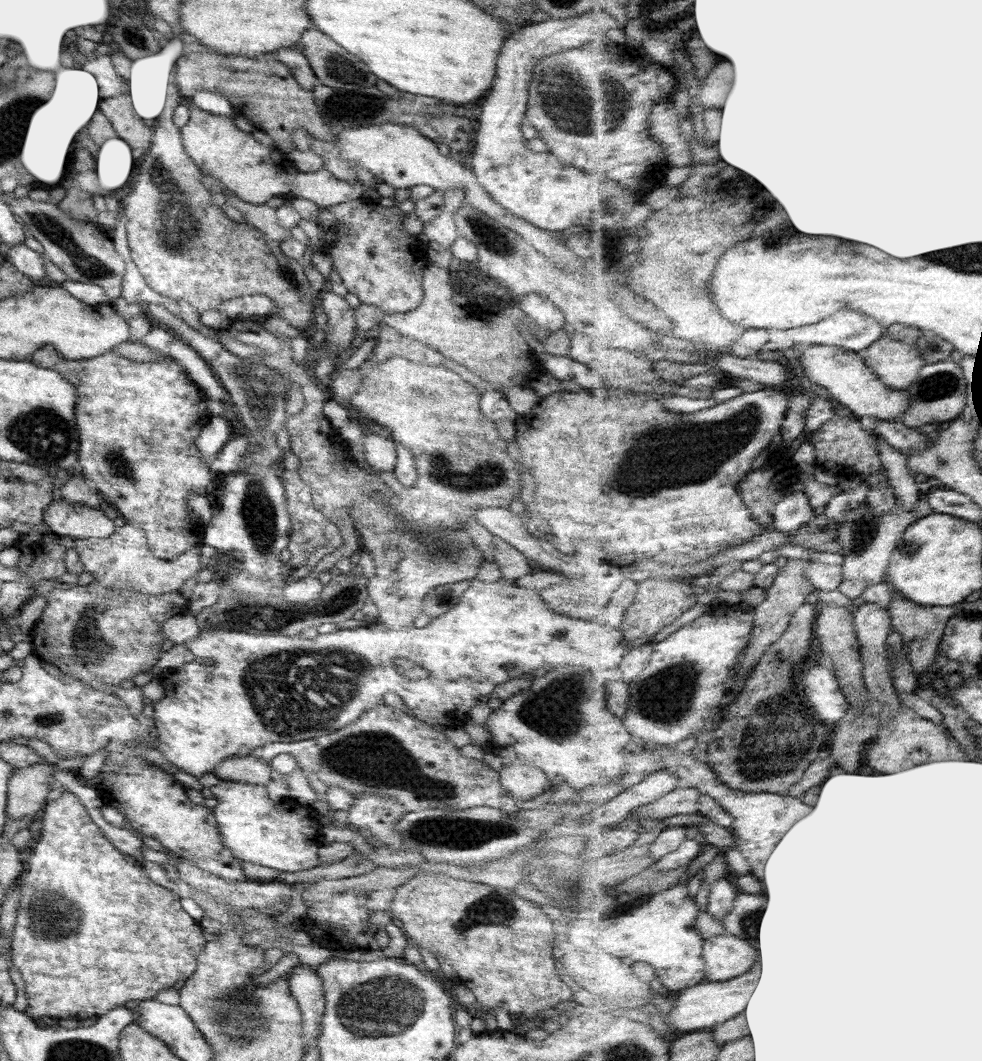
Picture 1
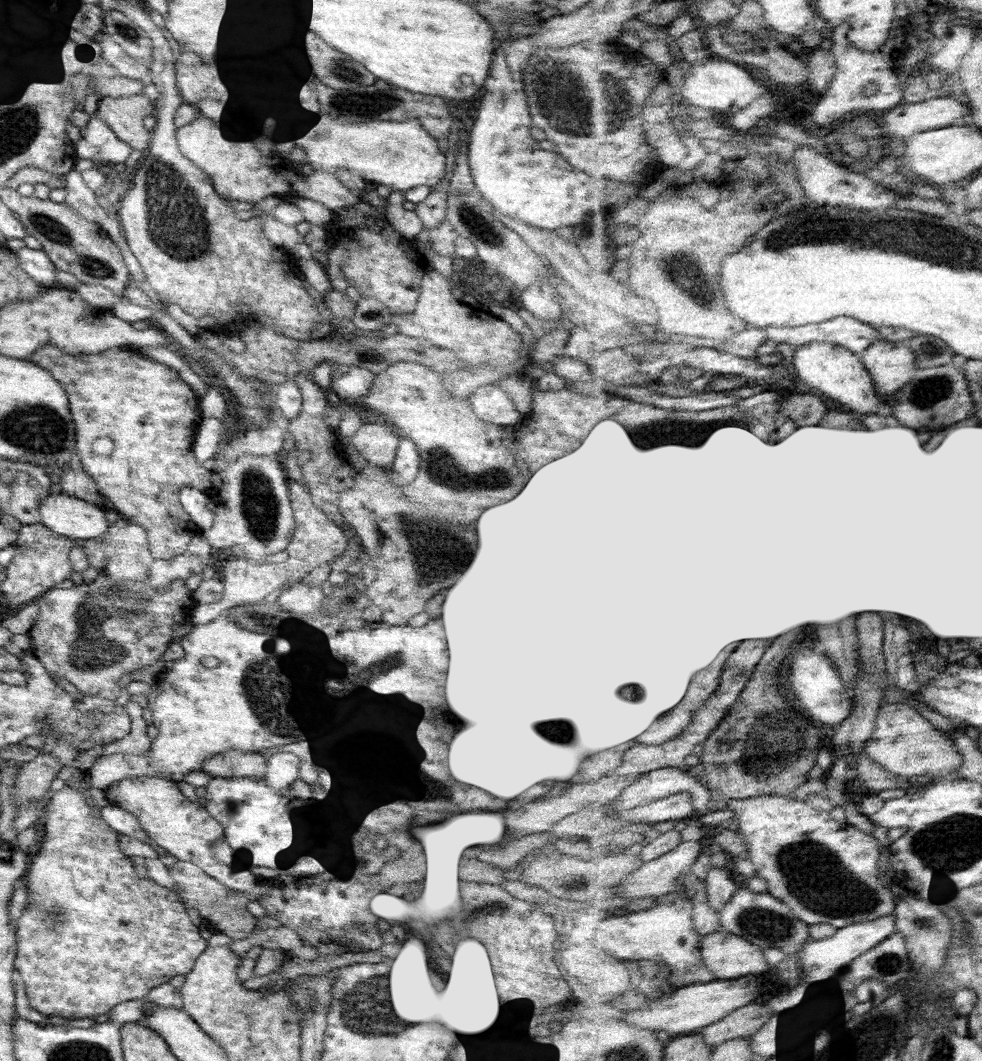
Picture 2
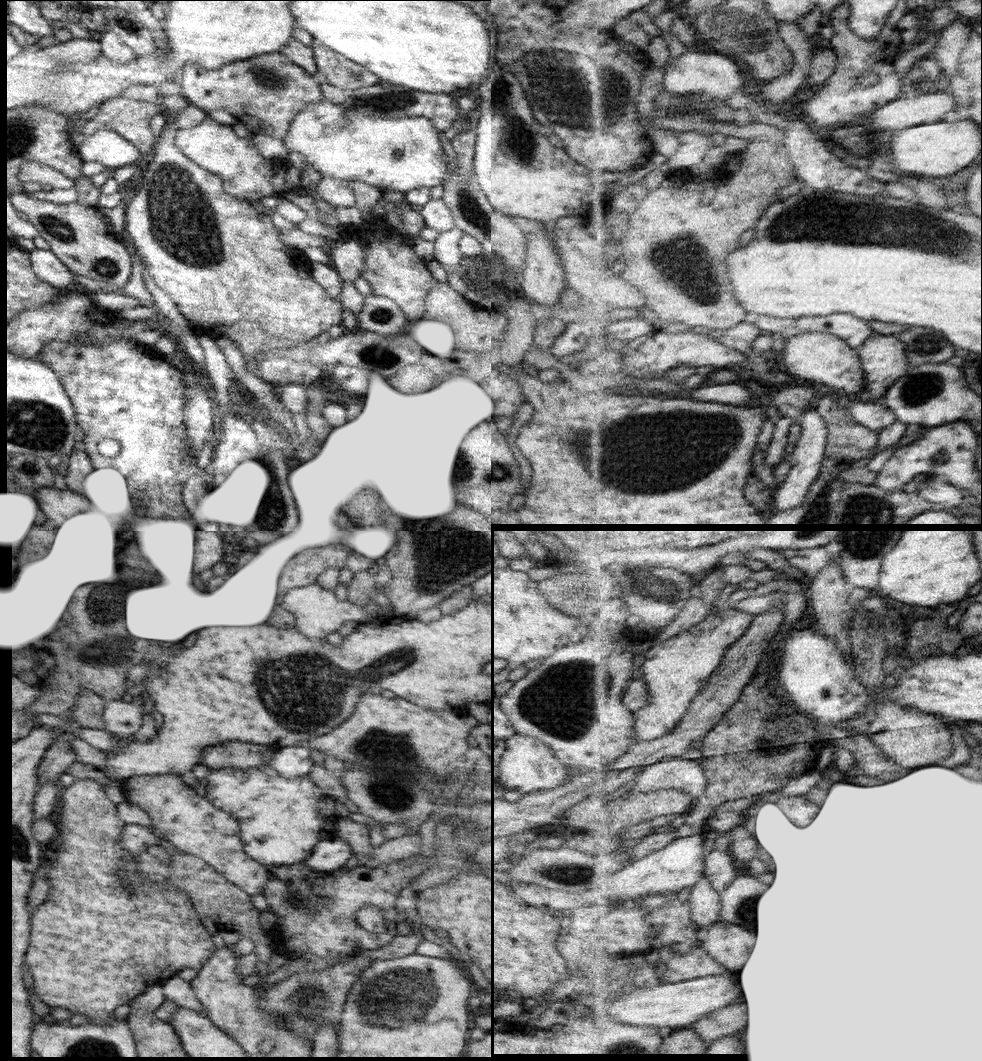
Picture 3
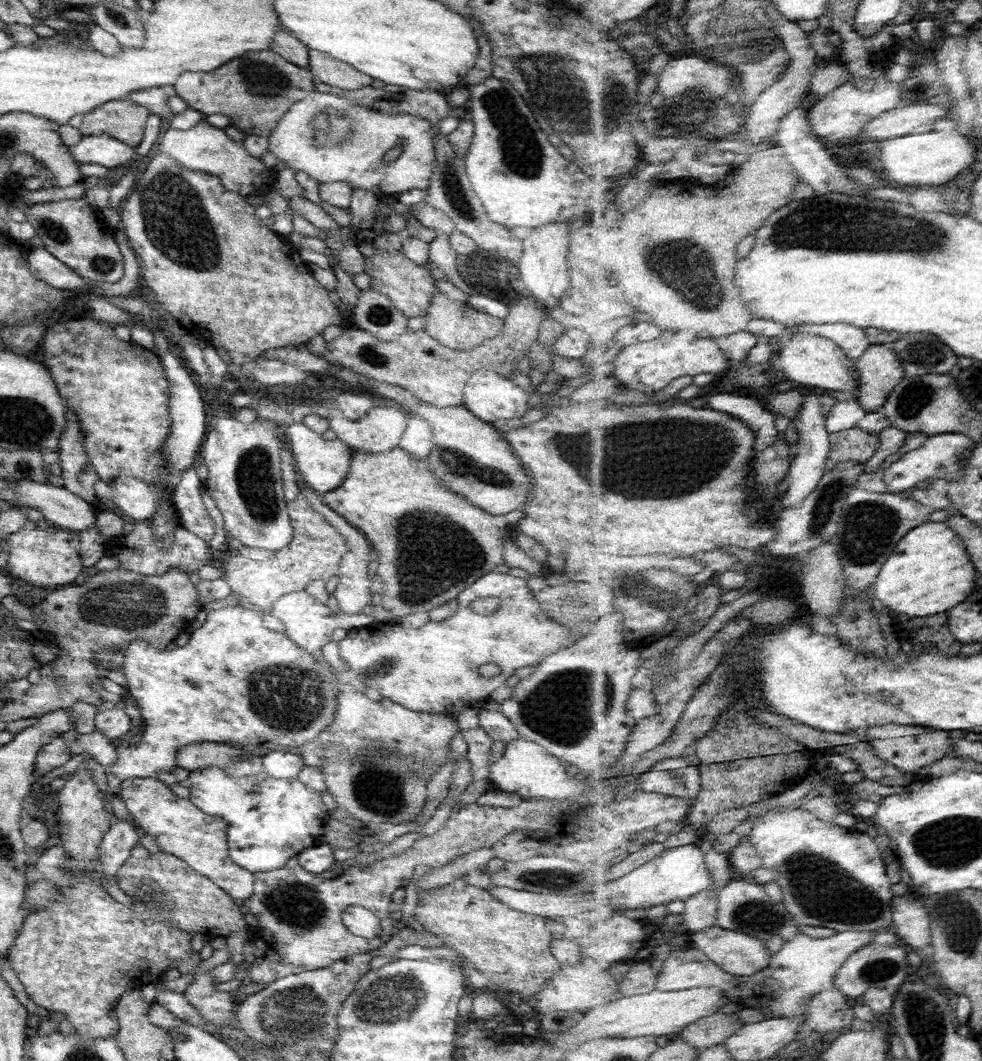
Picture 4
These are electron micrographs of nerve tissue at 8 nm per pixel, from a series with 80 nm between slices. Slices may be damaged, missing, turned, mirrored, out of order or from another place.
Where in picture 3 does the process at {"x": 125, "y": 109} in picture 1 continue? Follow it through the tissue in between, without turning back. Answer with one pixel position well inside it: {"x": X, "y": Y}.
{"x": 131, "y": 118}

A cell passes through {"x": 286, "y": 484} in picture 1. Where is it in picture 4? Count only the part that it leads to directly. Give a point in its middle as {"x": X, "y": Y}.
{"x": 315, "y": 549}

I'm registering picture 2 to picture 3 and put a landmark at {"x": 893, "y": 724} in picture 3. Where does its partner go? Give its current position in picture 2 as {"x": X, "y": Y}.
{"x": 891, "y": 731}

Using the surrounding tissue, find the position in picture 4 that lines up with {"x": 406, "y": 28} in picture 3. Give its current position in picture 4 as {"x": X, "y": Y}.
{"x": 400, "y": 28}

